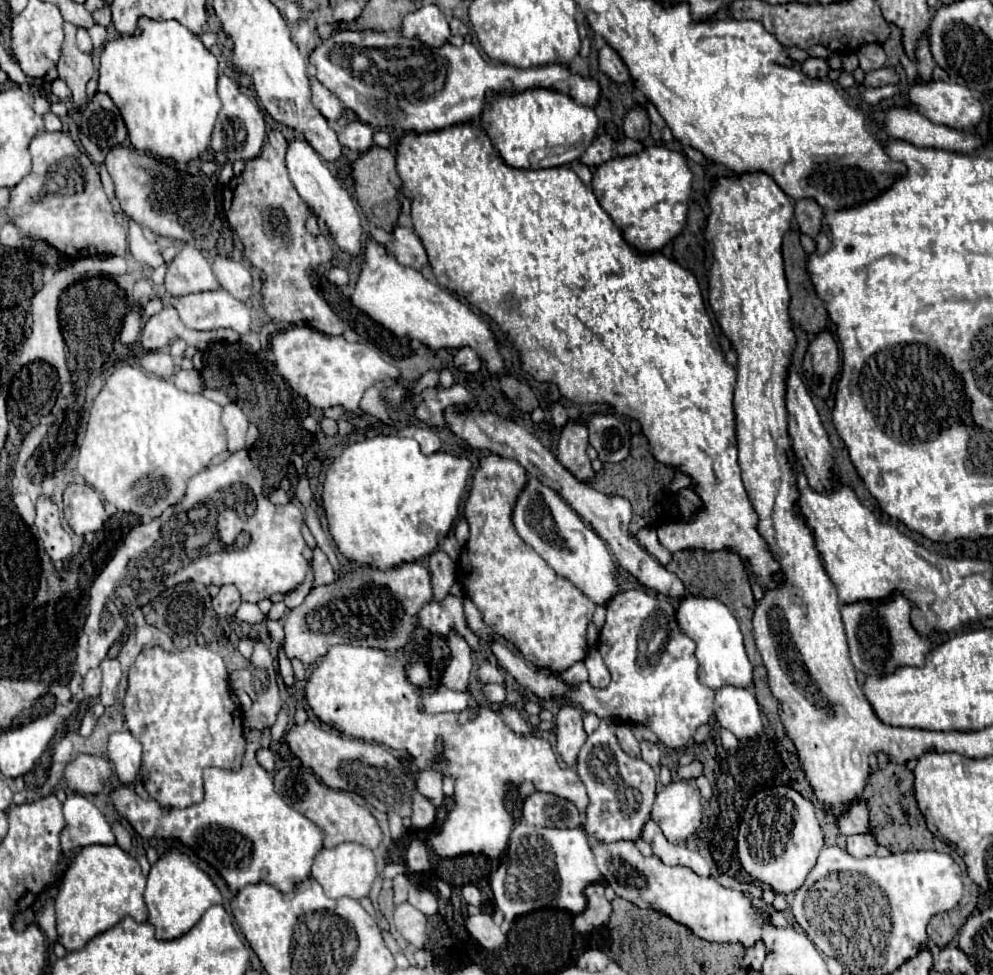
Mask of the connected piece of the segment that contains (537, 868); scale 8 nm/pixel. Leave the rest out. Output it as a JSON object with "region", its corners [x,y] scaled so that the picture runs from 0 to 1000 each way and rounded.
{"region":[[[521,844],[515,852],[515,863],[501,893],[494,897],[494,912],[501,930],[507,934],[509,945],[539,934],[543,930],[561,930],[575,936],[589,932],[589,910],[601,906],[605,895],[591,865],[587,850],[557,850],[535,848]]]}

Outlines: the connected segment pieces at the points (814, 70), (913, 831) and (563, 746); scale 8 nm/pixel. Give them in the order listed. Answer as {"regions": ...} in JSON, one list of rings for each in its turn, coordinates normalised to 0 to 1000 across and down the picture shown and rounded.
{"regions":[[[[813,61],[807,65],[807,73],[817,79],[817,81],[833,81],[833,73],[835,73],[835,67],[831,61]]],[[[883,772],[883,791],[877,791],[865,822],[873,824],[875,830],[875,852],[881,856],[885,867],[891,867],[897,875],[905,873],[925,873],[942,871],[948,875],[960,877],[960,871],[950,863],[942,861],[932,846],[932,840],[923,828],[921,809],[919,809],[919,791],[913,785],[899,783],[891,772]]],[[[567,723],[565,729],[561,731],[559,744],[561,744],[561,770],[573,787],[579,787],[583,768],[591,758],[585,739],[585,727],[579,723]]]]}

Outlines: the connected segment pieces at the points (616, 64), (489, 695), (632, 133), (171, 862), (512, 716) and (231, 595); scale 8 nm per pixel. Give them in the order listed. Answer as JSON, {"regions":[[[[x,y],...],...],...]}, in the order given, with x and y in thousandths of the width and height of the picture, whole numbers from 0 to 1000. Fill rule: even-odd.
{"regions":[[[[609,46],[603,52],[603,69],[605,69],[607,75],[611,75],[621,85],[629,85],[629,83],[635,81],[633,71],[629,69],[627,61],[623,58],[623,54],[615,46]]],[[[488,701],[484,709],[492,721],[501,721],[501,723],[509,719],[509,711],[511,711],[507,703],[496,703],[496,701]]],[[[639,108],[629,118],[627,132],[629,132],[629,138],[633,143],[639,143],[639,145],[648,145],[654,138],[654,118],[652,118],[648,108]]],[[[170,873],[152,889],[152,895],[148,899],[146,926],[150,932],[150,947],[156,951],[156,961],[168,965],[186,959],[192,955],[192,951],[196,951],[196,947],[200,947],[210,930],[223,928],[223,916],[215,904],[192,885],[188,877]]],[[[505,725],[505,735],[519,752],[523,752],[523,754],[535,754],[537,752],[537,748],[527,737],[527,729],[521,729],[517,725]]],[[[225,600],[221,610],[215,614],[215,625],[219,627],[219,631],[229,633],[229,631],[237,631],[237,627],[243,621],[243,612],[241,606],[235,600]]]]}

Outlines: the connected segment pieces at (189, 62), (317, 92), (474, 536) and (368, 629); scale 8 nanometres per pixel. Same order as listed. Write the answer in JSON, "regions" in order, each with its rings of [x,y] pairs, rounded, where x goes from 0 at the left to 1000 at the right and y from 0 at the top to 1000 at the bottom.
{"regions":[[[[142,19],[144,34],[140,38],[118,38],[106,44],[100,69],[100,91],[108,95],[126,124],[132,149],[138,155],[154,157],[162,163],[174,163],[176,167],[190,167],[210,153],[217,122],[223,114],[223,102],[219,97],[219,61],[208,52],[198,36],[178,22],[152,22]]],[[[313,81],[313,93],[315,93],[315,108],[317,108],[331,124],[339,124],[339,122],[345,118],[345,114],[347,114],[345,106],[343,106],[329,89],[325,89],[319,81]]],[[[501,467],[484,471],[482,481],[476,489],[472,512],[468,516],[468,530],[472,534],[474,551],[462,569],[460,592],[466,610],[480,621],[488,639],[494,641],[501,651],[517,659],[533,680],[567,690],[575,682],[591,674],[591,643],[593,637],[597,635],[599,621],[583,604],[579,604],[577,598],[563,592],[539,567],[537,561],[531,561],[531,557],[523,553],[523,547],[515,536],[515,524],[519,520],[519,512],[523,512],[523,504],[527,504],[529,497],[531,497],[531,485],[521,473],[507,471]]],[[[406,577],[394,586],[382,586],[378,582],[364,582],[349,592],[341,592],[333,600],[317,602],[307,612],[307,616],[293,625],[285,635],[287,641],[287,662],[285,668],[289,676],[301,676],[305,682],[315,682],[321,674],[329,670],[331,664],[341,659],[351,662],[368,662],[376,666],[404,666],[414,657],[414,647],[420,643],[420,627],[436,614],[432,584],[424,577]]]]}

